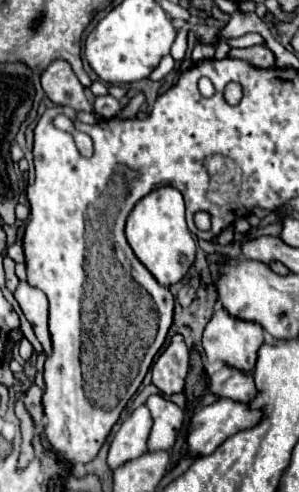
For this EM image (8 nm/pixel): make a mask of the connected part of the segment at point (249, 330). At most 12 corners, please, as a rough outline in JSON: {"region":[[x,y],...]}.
{"region":[[215,311],[203,331],[207,363],[253,369],[259,323]]}

